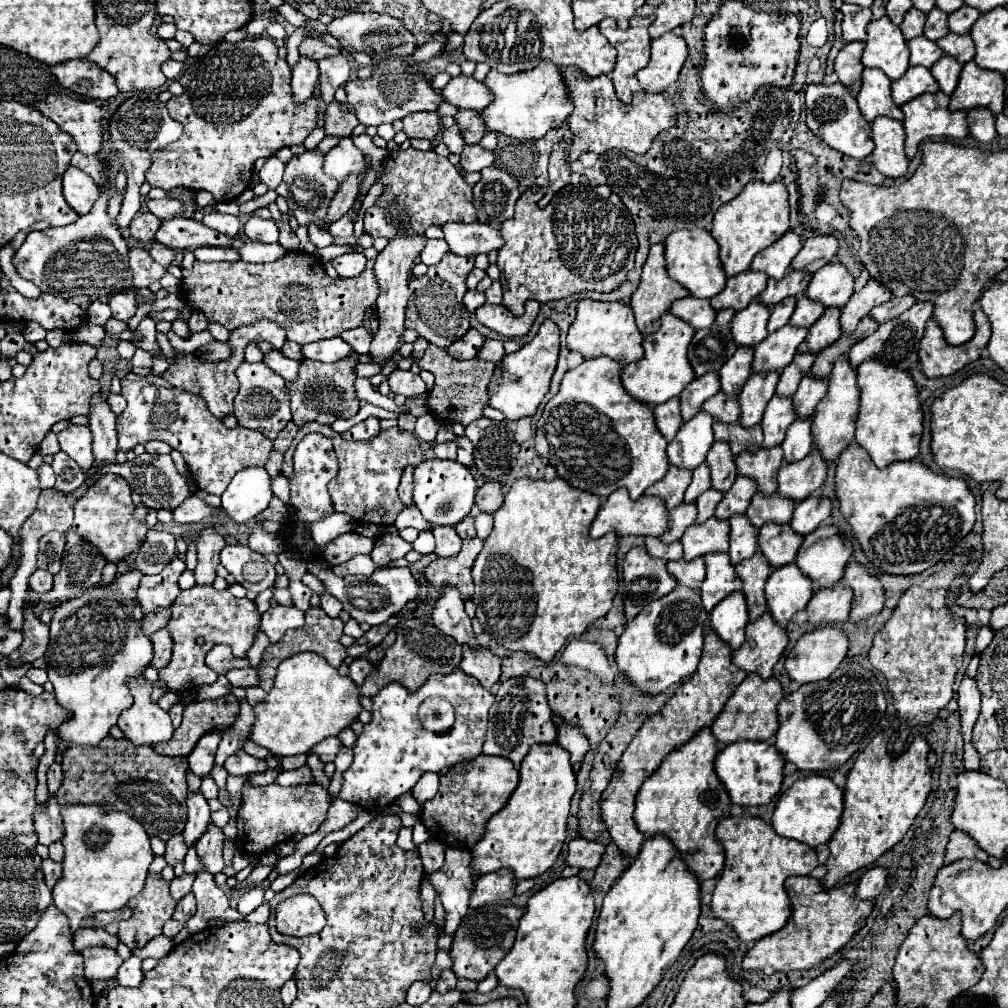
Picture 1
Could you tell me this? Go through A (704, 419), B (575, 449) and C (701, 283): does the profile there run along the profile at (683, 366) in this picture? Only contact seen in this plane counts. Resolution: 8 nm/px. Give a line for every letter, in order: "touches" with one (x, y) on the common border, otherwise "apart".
A: apart
B: touches (628, 391)
C: apart

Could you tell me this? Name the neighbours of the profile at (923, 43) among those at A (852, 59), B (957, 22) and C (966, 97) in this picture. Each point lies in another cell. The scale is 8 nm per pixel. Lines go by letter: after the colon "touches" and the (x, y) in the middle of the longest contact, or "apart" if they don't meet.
A: apart
B: apart
C: apart

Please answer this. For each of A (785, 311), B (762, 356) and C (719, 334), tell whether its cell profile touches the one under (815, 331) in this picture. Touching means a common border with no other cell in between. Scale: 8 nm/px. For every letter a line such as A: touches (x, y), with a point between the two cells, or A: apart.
A: apart
B: touches (803, 340)
C: apart

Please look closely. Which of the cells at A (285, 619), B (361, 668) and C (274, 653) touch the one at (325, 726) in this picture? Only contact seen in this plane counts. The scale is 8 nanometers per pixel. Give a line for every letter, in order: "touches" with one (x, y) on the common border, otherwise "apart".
A: apart
B: touches (353, 680)
C: touches (301, 652)

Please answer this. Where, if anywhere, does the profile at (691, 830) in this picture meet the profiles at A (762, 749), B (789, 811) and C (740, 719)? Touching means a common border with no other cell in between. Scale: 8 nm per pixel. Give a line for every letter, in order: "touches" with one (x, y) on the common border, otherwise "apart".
A: touches (719, 780)
B: apart
C: touches (714, 737)

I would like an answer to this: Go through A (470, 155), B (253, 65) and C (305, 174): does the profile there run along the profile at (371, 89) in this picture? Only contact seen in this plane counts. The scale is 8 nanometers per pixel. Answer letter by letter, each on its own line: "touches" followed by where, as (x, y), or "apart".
A: apart
B: apart
C: apart

